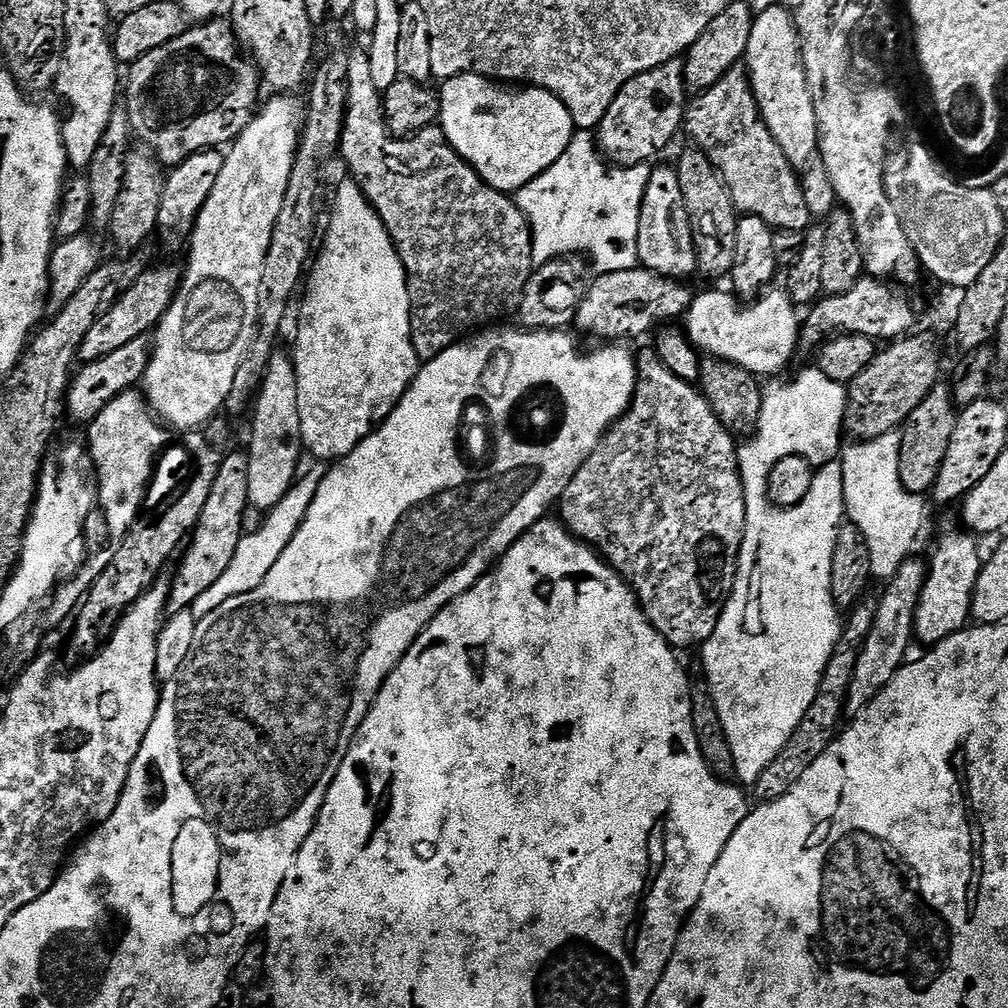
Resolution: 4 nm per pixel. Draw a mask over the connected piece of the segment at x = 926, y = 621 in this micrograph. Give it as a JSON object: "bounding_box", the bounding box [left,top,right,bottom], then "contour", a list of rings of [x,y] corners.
{"bounding_box":[914,530,986,646],"contour":[[[967,530],[944,532],[936,549],[932,552],[932,561],[927,561],[928,576],[924,580],[924,589],[918,598],[914,636],[924,646],[940,644],[956,632],[969,627],[973,619],[972,595],[978,586],[978,578],[986,560],[980,557],[980,544],[975,535]]]}

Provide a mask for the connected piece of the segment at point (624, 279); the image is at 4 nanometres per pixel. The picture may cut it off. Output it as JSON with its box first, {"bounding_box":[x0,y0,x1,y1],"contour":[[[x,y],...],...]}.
{"bounding_box":[574,266,694,342],"contour":[[[643,266],[605,272],[595,278],[597,280],[593,284],[591,281],[587,285],[574,324],[584,332],[597,332],[604,342],[628,342],[624,340],[631,336],[644,336],[648,331],[651,333],[661,321],[683,317],[692,305],[694,292],[687,288],[687,283],[660,276]]]}

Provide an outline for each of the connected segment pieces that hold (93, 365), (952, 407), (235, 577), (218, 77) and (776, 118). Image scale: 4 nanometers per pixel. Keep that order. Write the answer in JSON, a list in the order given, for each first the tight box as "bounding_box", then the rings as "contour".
[{"bounding_box":[66,336,153,426],"contour":[[[139,336],[134,338],[134,342],[114,350],[114,354],[106,354],[106,358],[85,363],[84,369],[71,377],[66,397],[67,415],[72,415],[81,426],[87,425],[107,404],[114,402],[118,394],[133,391],[143,381],[150,366],[153,347],[153,341],[148,336]]]},{"bounding_box":[898,382,958,493],"contour":[[[937,382],[930,394],[926,394],[926,398],[918,402],[914,414],[910,414],[908,421],[903,424],[900,432],[898,478],[902,478],[902,486],[906,486],[906,490],[931,493],[938,478],[938,470],[942,470],[942,458],[946,458],[946,450],[950,447],[957,415],[958,405],[952,398],[951,387],[947,383]]]},{"bounding_box":[190,462,327,622],"contour":[[[320,462],[315,463],[314,466],[308,473],[305,471],[292,485],[282,502],[267,513],[260,530],[254,533],[252,531],[245,533],[234,552],[234,560],[226,568],[225,574],[222,574],[222,577],[210,586],[210,589],[195,600],[190,610],[198,622],[211,617],[212,613],[230,598],[257,589],[265,580],[267,574],[273,569],[274,563],[278,562],[278,558],[282,556],[282,552],[286,550],[286,546],[293,540],[294,534],[305,520],[310,502],[314,500],[318,486],[325,477],[327,467]]]},{"bounding_box":[126,18,262,166],"contour":[[[214,18],[210,21],[205,21],[200,25],[194,26],[196,27],[194,29],[191,27],[187,29],[183,35],[174,38],[170,42],[166,42],[166,46],[158,46],[158,50],[150,50],[150,54],[146,54],[141,60],[131,65],[129,72],[132,73],[130,73],[129,76],[127,73],[126,92],[128,88],[128,105],[126,105],[126,111],[128,114],[128,121],[132,127],[132,135],[139,143],[141,140],[141,142],[145,144],[141,145],[165,166],[181,164],[194,153],[216,150],[231,145],[231,143],[240,136],[242,130],[249,125],[258,110],[260,104],[258,98],[260,92],[262,93],[262,77],[259,73],[259,68],[256,67],[253,61],[250,61],[243,55],[241,45],[232,28],[231,21],[226,18],[224,18],[224,20],[220,19],[221,18]]]},{"bounding_box":[746,7,818,168],"contour":[[[787,7],[768,8],[757,15],[754,30],[750,30],[746,67],[760,117],[770,134],[774,134],[774,142],[782,146],[782,154],[786,154],[793,168],[807,168],[817,155],[818,122],[806,82],[804,59],[800,56],[800,35]]]}]

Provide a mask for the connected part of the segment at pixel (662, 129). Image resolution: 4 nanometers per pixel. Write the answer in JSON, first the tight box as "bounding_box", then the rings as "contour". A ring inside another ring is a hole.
{"bounding_box":[595,59,690,166],"contour":[[[683,59],[671,60],[654,70],[646,70],[630,78],[614,102],[610,102],[610,110],[606,110],[599,128],[595,129],[599,151],[616,166],[652,162],[675,138],[676,131],[679,128],[681,131],[689,104],[690,92],[684,83]]]}

